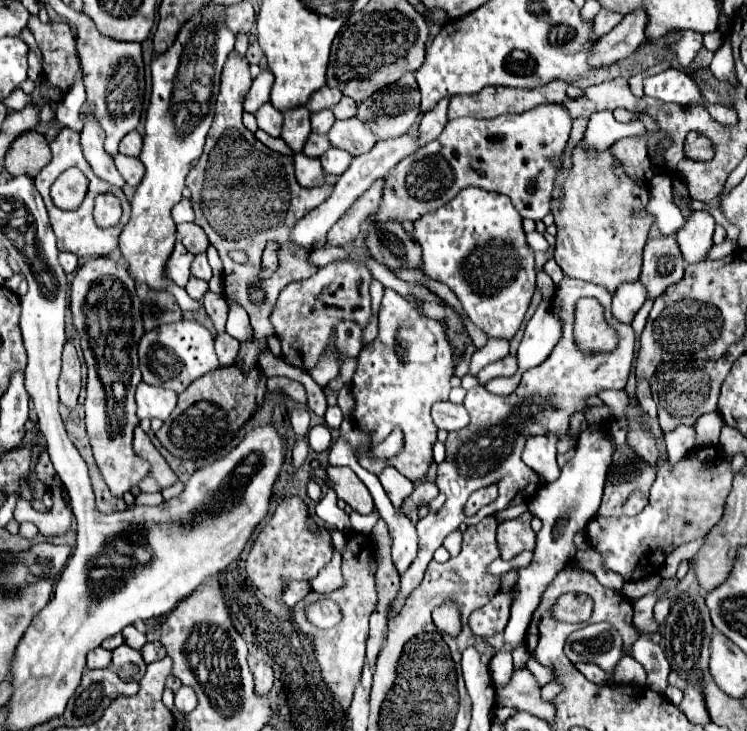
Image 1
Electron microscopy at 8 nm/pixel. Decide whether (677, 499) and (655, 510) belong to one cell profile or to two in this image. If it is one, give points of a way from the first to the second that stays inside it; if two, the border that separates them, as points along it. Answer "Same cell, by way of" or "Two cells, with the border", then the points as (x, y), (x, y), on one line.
Same cell, by way of (665, 502)

